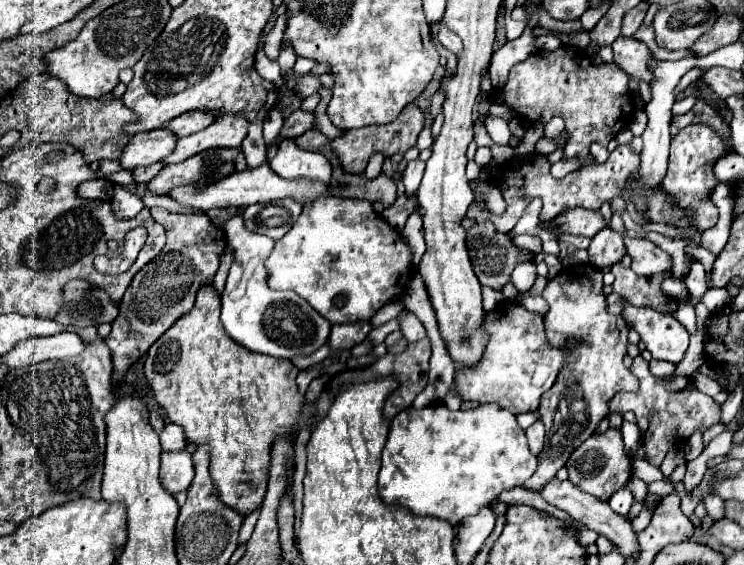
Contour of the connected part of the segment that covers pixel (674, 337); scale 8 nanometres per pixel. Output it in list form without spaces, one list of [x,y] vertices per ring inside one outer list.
[[[626,305],[622,317],[632,329],[640,333],[646,349],[654,359],[678,363],[684,357],[690,335],[674,315],[660,313],[652,307]]]

